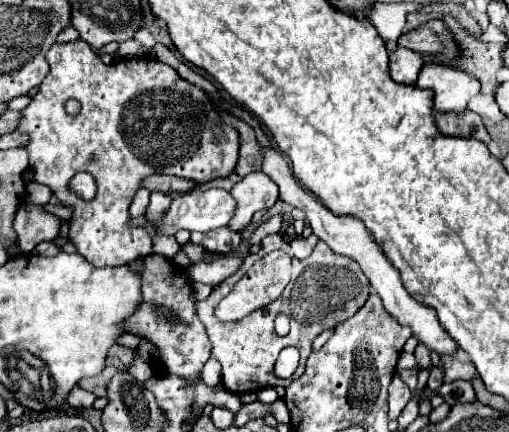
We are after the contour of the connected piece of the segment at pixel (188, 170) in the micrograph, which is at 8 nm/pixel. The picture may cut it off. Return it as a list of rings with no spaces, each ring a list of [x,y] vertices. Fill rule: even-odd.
[[[74,40],[66,44],[56,42],[48,50],[48,64],[50,72],[40,84],[40,90],[32,98],[30,106],[22,110],[24,118],[18,126],[18,130],[30,136],[26,150],[30,154],[30,166],[36,172],[34,180],[50,186],[60,202],[74,208],[70,240],[90,264],[124,266],[130,260],[152,254],[152,238],[148,232],[128,224],[128,206],[138,188],[142,188],[142,180],[152,174],[172,174],[196,182],[228,176],[238,162],[240,142],[236,128],[222,122],[202,88],[186,82],[172,66],[158,60],[124,58],[106,66],[84,40]],[[70,98],[78,100],[82,106],[76,116],[70,116],[64,110],[64,104]],[[78,172],[92,174],[98,184],[98,194],[90,202],[82,202],[82,198],[68,188],[72,176]]]

